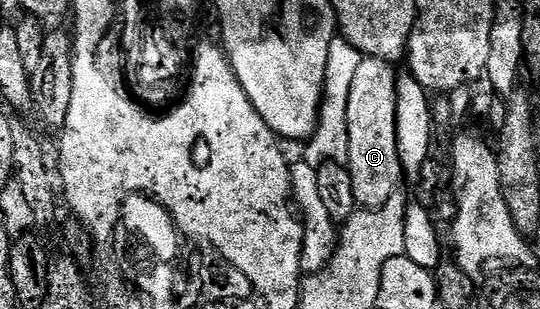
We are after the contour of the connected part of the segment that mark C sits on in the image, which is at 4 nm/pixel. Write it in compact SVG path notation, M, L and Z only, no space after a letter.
M364 56L355 69L354 80L351 81L349 104L347 105L347 127L349 128L349 158L347 163L350 180L354 184L354 200L357 207L366 210L377 210L384 206L394 192L401 189L400 178L405 177L398 152L398 132L396 131L396 84L398 74L393 67L380 58Z

